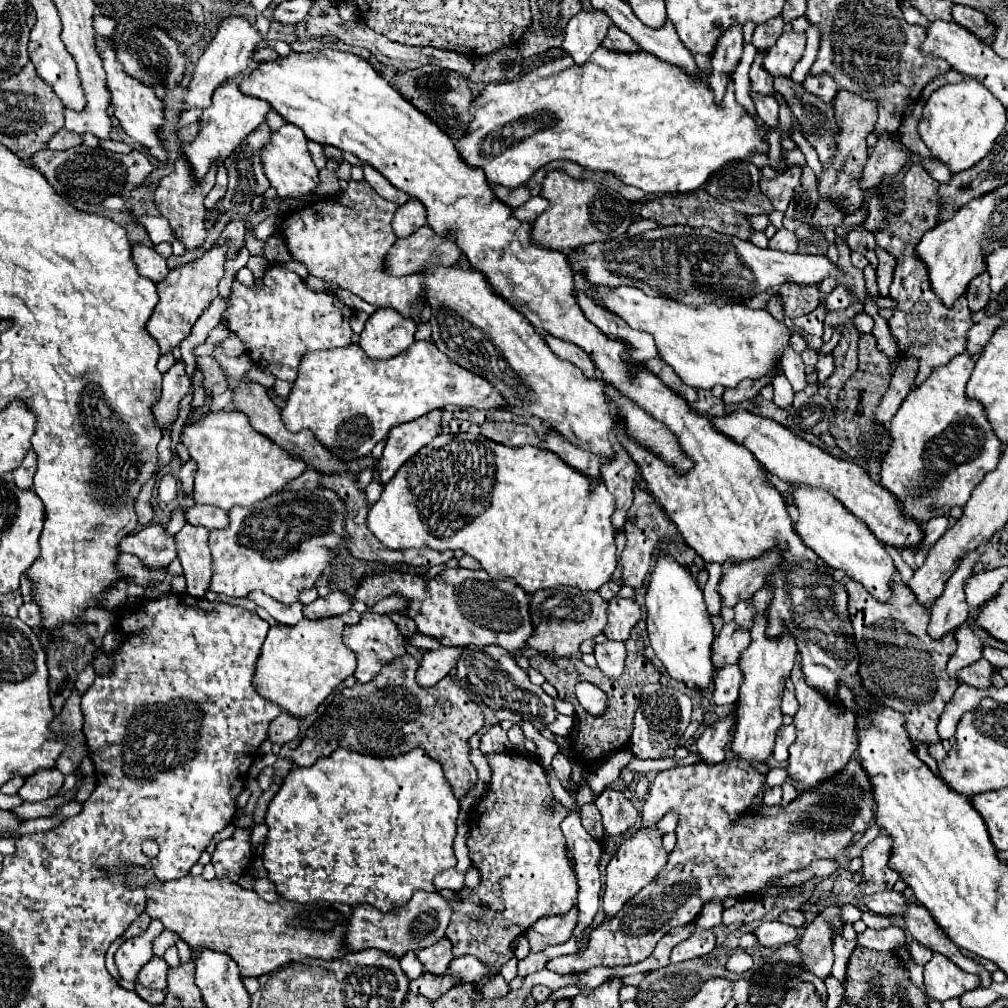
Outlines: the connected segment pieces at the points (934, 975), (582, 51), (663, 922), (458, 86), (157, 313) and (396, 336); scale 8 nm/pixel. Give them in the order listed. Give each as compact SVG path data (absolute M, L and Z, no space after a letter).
M933 953L931 961L925 965L925 989L937 999L945 1001L951 997L961 997L965 991L979 987L979 977L959 969L941 953Z
M599 9L579 11L565 29L563 51L575 59L577 65L585 63L591 53L605 39L607 29L611 27L611 17Z
M739 757L725 759L717 765L707 763L695 763L695 765L683 765L675 769L667 769L657 773L657 777L651 781L649 795L645 799L645 805L641 809L643 813L643 825L657 823L667 811L679 813L679 825L675 829L677 833L677 845L669 853L669 861L665 869L645 887L641 889L615 917L607 917L599 927L591 931L589 945L585 951L577 951L575 955L563 955L547 963L547 969L555 973L577 973L587 971L591 967L615 967L615 965L633 965L651 955L659 939L677 925L687 925L697 919L703 905L713 899L745 899L747 895L763 895L763 897L781 897L789 893L797 893L801 885L783 887L777 885L779 877L785 873L801 871L809 867L817 859L829 859L835 861L839 853L847 849L855 833L865 833L869 823L875 821L875 809L877 803L873 799L873 787L867 771L861 767L861 763L853 757L847 767L839 773L835 773L829 779L823 779L819 785L809 787L803 791L797 799L793 799L789 805L761 805L757 811L753 811L753 799L759 793L759 771L755 771L747 761L741 761Z
M421 65L413 71L397 71L391 79L391 85L401 91L401 95L413 103L421 113L429 115L445 133L449 133L451 139L461 139L467 133L467 123L473 121L471 105L475 101L471 89L467 87L467 79L459 73L453 73L449 69L437 67L437 65Z
M229 243L213 245L203 257L171 269L169 277L165 277L165 281L157 283L159 303L147 323L147 331L159 343L161 353L175 349L191 333L191 329L193 329L195 321L199 319L199 315L203 313L203 309L213 301L213 297L217 297L217 285L225 273L223 263L227 259L225 257L227 249L229 249Z
M381 307L365 323L359 345L373 359L389 359L403 353L415 341L415 321L401 317L395 309Z

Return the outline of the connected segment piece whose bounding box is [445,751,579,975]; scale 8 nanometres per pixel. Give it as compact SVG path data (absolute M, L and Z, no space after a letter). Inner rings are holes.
M503 751L503 753L491 753L487 755L489 767L493 771L491 783L487 793L479 799L473 811L477 811L477 821L471 827L471 835L467 839L469 857L473 865L481 873L481 885L475 891L463 889L459 895L463 897L463 905L453 905L453 921L447 929L447 937L453 943L453 955L475 955L481 961L491 965L491 975L499 973L501 965L507 963L513 957L511 943L517 935L521 935L527 927L531 927L539 917L545 915L561 915L567 913L579 893L577 885L577 873L575 865L569 859L567 841L561 833L561 821L569 815L569 809L565 809L559 799L555 799L549 783L547 783L547 771L533 755L523 755L517 751ZM487 903L489 911L479 913L477 905Z

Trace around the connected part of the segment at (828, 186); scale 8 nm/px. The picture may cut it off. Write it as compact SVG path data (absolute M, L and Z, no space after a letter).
M841 89L837 91L833 105L835 105L841 133L837 137L837 157L833 159L831 165L825 165L823 173L817 177L819 193L829 199L839 199L843 203L843 209L847 213L853 213L863 203L863 189L859 189L857 185L857 173L861 173L867 161L867 135L873 133L877 123L877 101L871 101L871 99L859 97L857 93Z

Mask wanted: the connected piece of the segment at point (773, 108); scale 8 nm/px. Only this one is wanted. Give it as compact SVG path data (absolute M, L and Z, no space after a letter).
M751 89L751 99L755 103L755 109L757 109L757 115L769 125L769 127L775 127L777 125L777 115L779 115L779 103L775 101L775 97L771 95L759 95Z

